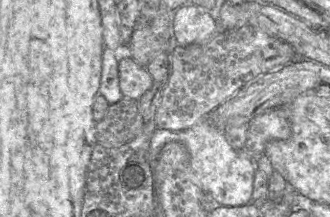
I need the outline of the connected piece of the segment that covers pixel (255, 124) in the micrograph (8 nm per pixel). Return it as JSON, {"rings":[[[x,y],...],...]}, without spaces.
{"rings":[[[274,108],[257,115],[248,124],[243,151],[252,158],[264,154],[266,145],[274,140],[291,136],[291,124],[287,108]]]}

